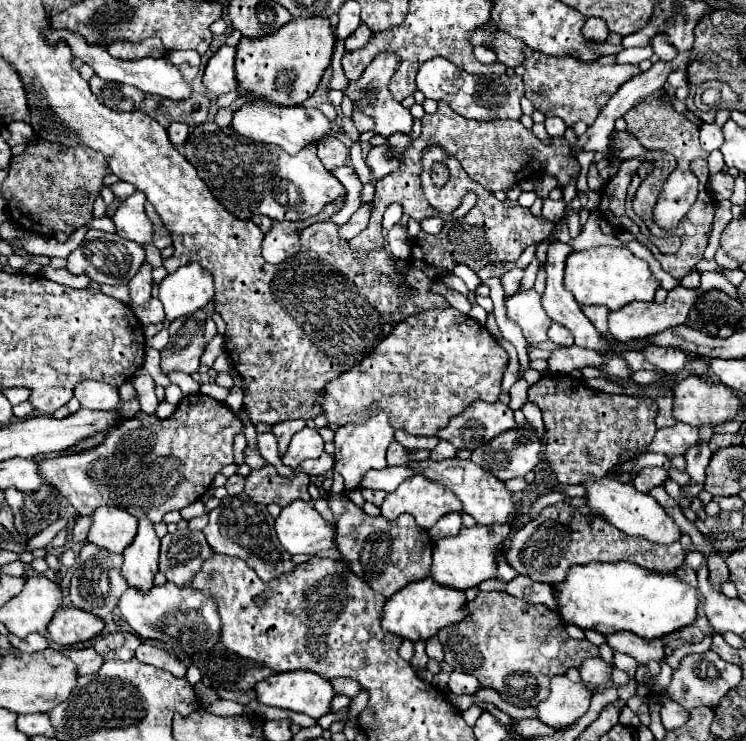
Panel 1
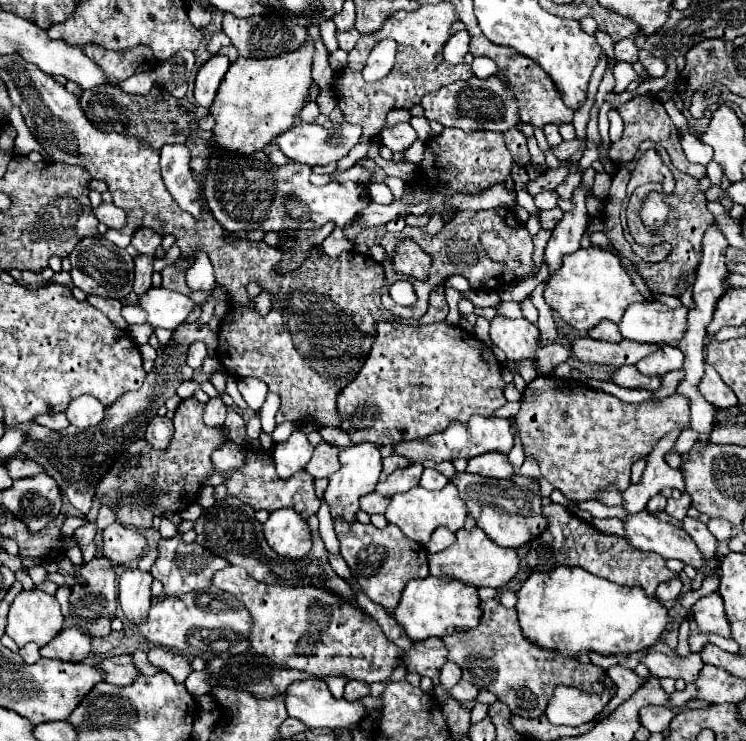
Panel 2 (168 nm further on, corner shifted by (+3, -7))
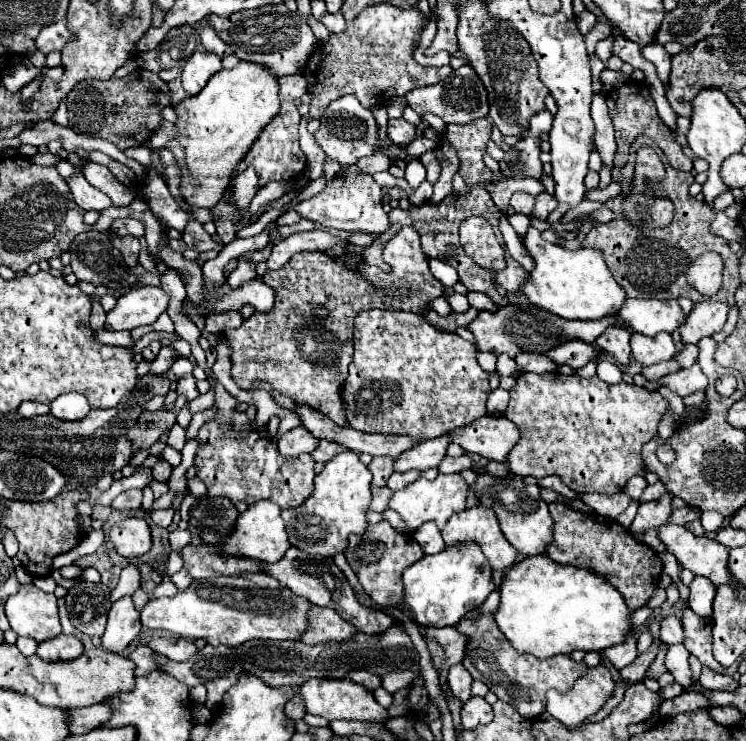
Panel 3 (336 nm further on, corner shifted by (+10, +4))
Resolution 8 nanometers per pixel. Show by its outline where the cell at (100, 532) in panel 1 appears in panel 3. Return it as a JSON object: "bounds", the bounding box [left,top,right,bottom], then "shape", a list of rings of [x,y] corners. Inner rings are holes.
{"bounds":[109,518,151,558],"shape":[[[127,518],[111,528],[109,540],[117,554],[125,558],[137,558],[151,550],[151,530],[143,518]]]}

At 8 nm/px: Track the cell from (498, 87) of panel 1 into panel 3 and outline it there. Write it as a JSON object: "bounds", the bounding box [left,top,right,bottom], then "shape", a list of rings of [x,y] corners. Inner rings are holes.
{"bounds":[407,66,489,124],"shape":[[[461,66],[459,70],[451,72],[449,78],[433,84],[433,86],[423,86],[423,88],[415,88],[411,90],[407,96],[409,106],[423,116],[425,112],[431,112],[439,118],[443,118],[447,124],[467,124],[473,122],[477,118],[485,118],[489,114],[489,102],[487,102],[487,90],[481,84],[479,76],[473,72],[471,66]]]}

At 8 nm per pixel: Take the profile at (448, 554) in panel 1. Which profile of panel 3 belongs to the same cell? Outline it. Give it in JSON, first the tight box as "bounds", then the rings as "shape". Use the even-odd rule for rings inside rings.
{"bounds":[443,508,517,572],"shape":[[[467,508],[455,514],[443,528],[443,540],[447,546],[453,546],[469,538],[481,544],[483,554],[487,556],[493,570],[507,572],[517,558],[517,550],[509,544],[509,540],[505,540],[497,524],[497,516],[489,508]]]}

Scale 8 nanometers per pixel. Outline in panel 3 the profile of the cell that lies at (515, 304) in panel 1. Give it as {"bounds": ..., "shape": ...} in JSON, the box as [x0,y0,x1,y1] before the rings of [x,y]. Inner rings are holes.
{"bounds":[465,306,625,358],"shape":[[[503,306],[503,308],[499,308],[497,312],[485,312],[485,310],[479,312],[477,318],[465,326],[465,330],[469,330],[469,332],[475,336],[475,348],[477,348],[479,352],[509,354],[511,358],[515,358],[519,352],[545,354],[545,352],[549,352],[551,348],[555,348],[559,342],[563,344],[563,342],[569,342],[569,340],[573,340],[573,338],[579,338],[579,340],[585,342],[585,344],[593,344],[593,342],[597,340],[597,336],[599,336],[605,328],[609,328],[609,324],[619,324],[621,328],[625,328],[625,324],[621,324],[621,318],[619,318],[617,314],[607,316],[607,318],[601,318],[601,320],[593,320],[593,322],[585,322],[585,320],[579,322],[579,320],[559,318],[559,316],[555,316],[555,314],[551,314],[551,312],[545,312],[545,310],[533,310],[533,312],[529,314],[529,312],[523,312],[523,310],[517,308],[517,306]]]}

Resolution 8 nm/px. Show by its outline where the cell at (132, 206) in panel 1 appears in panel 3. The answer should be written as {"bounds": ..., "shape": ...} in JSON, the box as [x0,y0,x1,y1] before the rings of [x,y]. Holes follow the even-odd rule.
{"bounds":[67,166,111,210],"shape":[[[77,166],[75,168],[75,174],[71,178],[67,178],[67,184],[73,192],[73,200],[77,202],[79,208],[83,210],[105,210],[111,206],[111,198],[107,194],[103,194],[101,190],[97,190],[95,186],[91,186],[85,176],[83,176],[83,170]]]}

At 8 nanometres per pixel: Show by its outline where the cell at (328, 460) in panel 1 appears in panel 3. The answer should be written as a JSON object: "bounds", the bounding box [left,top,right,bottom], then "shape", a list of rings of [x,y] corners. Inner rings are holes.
{"bounds":[311,440,347,462],"shape":[[[321,440],[319,446],[317,446],[317,450],[311,452],[311,456],[315,458],[315,462],[329,462],[329,460],[333,460],[333,456],[337,456],[337,454],[341,454],[345,450],[347,448],[343,444],[333,444],[333,442]]]}

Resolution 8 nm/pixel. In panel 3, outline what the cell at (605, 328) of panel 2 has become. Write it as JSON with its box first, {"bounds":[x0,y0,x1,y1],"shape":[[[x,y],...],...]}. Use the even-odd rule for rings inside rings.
{"bounds":[597,326,631,364],"shape":[[[609,326],[599,338],[597,338],[597,346],[615,358],[617,364],[629,364],[631,362],[631,348],[629,348],[629,338],[631,332],[625,328],[617,328],[617,326]]]}

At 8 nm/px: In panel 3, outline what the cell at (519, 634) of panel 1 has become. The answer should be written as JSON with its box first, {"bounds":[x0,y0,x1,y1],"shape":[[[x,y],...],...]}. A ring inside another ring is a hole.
{"bounds":[457,614,587,718],"shape":[[[485,614],[477,622],[463,618],[457,624],[457,628],[459,632],[471,638],[471,644],[467,646],[467,654],[463,658],[463,666],[469,670],[473,680],[481,680],[483,684],[487,684],[489,690],[495,692],[499,700],[505,700],[507,704],[511,704],[521,716],[527,716],[527,718],[539,716],[545,710],[547,690],[555,688],[557,692],[567,692],[573,686],[573,682],[585,676],[587,672],[585,662],[575,662],[565,654],[559,654],[547,660],[537,660],[531,654],[517,654],[517,650],[497,628],[493,614]]]}

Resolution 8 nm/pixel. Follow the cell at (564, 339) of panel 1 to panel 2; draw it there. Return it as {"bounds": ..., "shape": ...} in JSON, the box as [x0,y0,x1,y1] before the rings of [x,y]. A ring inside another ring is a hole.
{"bounds":[536,343,570,373],"shape":[[[552,343],[552,345],[538,349],[536,357],[538,357],[538,371],[540,373],[552,373],[552,369],[556,365],[564,363],[570,357],[570,349],[564,347],[562,343]]]}

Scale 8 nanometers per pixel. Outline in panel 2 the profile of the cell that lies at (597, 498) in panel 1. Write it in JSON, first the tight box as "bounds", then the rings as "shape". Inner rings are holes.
{"bounds":[622,509,714,575],"shape":[[[646,509],[638,513],[626,513],[622,523],[626,539],[628,543],[632,543],[632,547],[638,547],[640,551],[654,551],[664,559],[680,559],[694,565],[696,569],[706,571],[708,575],[712,573],[714,561],[710,561],[708,565],[702,561],[694,539],[684,529],[656,519]]]}

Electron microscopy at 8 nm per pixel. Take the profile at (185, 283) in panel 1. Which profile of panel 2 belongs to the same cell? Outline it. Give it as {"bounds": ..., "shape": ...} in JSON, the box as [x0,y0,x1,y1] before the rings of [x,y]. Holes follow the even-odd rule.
{"bounds":[138,287,196,331],"shape":[[[152,287],[148,293],[140,295],[138,305],[146,309],[148,323],[154,329],[164,327],[174,331],[178,325],[182,325],[188,319],[196,303],[182,293],[164,287]]]}

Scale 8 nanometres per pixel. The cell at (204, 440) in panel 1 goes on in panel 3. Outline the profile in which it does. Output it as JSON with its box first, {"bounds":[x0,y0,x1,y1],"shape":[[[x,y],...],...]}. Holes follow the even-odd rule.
{"bounds":[177,374,199,400],"shape":[[[193,374],[183,376],[183,378],[177,382],[177,394],[183,394],[187,400],[193,400],[193,398],[199,396],[197,382],[195,382],[195,376],[193,376]]]}

